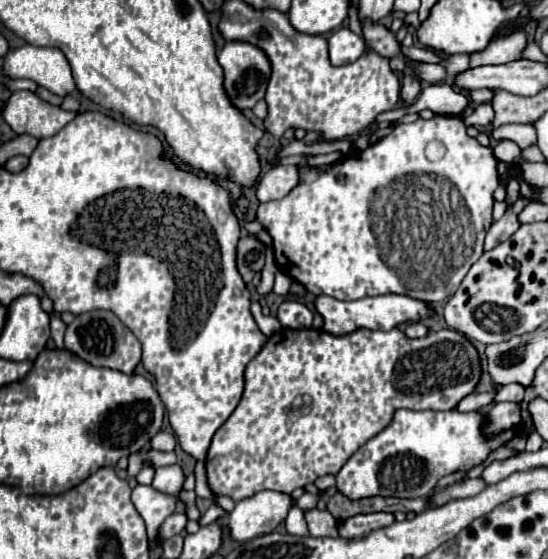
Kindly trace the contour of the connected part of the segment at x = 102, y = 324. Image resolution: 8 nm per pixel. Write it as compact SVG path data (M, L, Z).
M92 310L92 312L76 316L74 322L66 330L64 344L70 352L78 354L82 360L86 360L92 366L112 368L112 370L118 370L124 374L134 372L136 364L140 362L140 354L142 354L138 338L110 310Z

